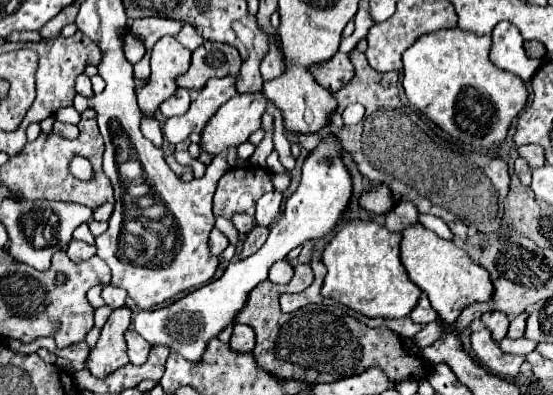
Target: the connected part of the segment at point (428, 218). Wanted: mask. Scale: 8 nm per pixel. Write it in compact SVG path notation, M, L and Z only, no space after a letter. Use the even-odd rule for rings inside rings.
M419 213L419 221L421 221L423 225L427 225L427 227L429 227L429 229L431 229L435 235L439 235L441 239L451 239L451 241L453 241L451 229L449 229L449 227L447 227L447 223L445 223L445 221L441 221L439 217Z

